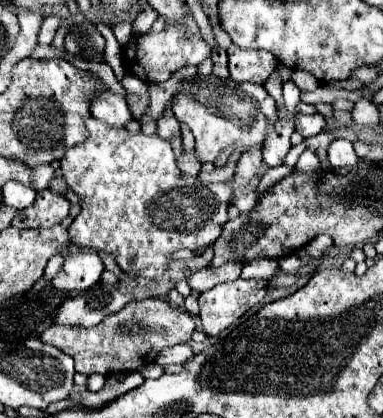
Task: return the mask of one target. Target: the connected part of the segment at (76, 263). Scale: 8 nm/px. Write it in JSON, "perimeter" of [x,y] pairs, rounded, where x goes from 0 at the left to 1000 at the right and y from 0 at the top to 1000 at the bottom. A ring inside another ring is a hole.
{"perimeter":[[[191,598],[170,617],[159,646],[138,665],[138,684],[149,694],[227,694],[238,689],[269,656],[274,632],[253,603]]]}

